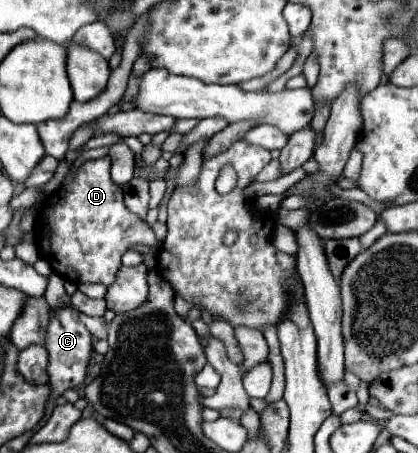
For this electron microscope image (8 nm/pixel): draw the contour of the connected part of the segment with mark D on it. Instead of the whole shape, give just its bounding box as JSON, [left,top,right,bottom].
[36,159,161,285]

